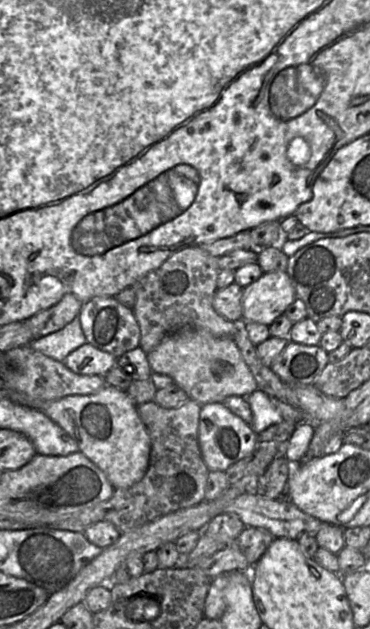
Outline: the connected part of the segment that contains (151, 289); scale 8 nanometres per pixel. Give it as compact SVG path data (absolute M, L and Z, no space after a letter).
M193 245L175 252L160 267L149 272L132 286L136 294L136 303L132 310L140 327L140 347L145 353L152 351L168 334L185 327L201 328L216 336L233 338L238 330L238 323L225 319L213 307L220 271L218 257Z

